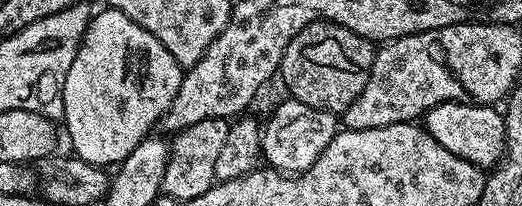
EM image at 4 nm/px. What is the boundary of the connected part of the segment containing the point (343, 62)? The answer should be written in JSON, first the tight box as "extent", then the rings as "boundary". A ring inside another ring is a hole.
{"extent":[278,20,377,116],"boundary":[[[323,20],[311,22],[298,32],[298,36],[294,36],[294,40],[290,40],[290,44],[286,44],[278,78],[284,81],[287,93],[302,100],[302,104],[340,116],[347,106],[358,100],[362,88],[366,88],[376,52],[377,47],[373,43],[350,32],[350,28]]]}

